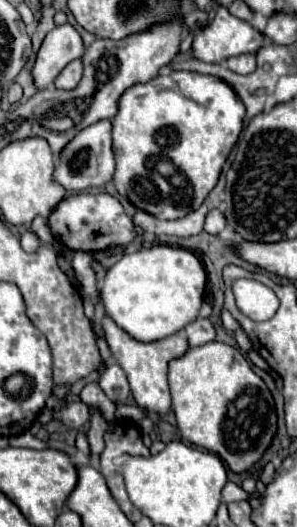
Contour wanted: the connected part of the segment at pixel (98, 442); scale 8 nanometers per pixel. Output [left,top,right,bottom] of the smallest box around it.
[87,409,105,455]

